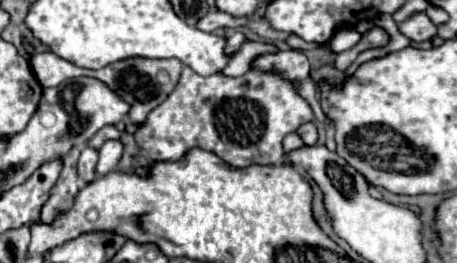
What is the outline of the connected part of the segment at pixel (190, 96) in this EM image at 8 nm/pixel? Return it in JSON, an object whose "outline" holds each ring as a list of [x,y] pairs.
{"outline":[[[184,66],[182,76],[176,88],[172,90],[172,94],[148,114],[146,122],[138,126],[134,138],[138,146],[144,146],[152,162],[180,160],[184,152],[198,146],[202,150],[210,150],[218,154],[222,160],[226,160],[236,168],[246,168],[252,164],[280,164],[284,156],[284,150],[282,150],[284,136],[290,132],[296,132],[302,124],[312,120],[314,120],[314,114],[310,104],[304,98],[300,98],[294,92],[292,84],[280,74],[250,70],[244,76],[236,76],[236,78],[224,76],[222,72],[200,76],[190,66]]]}

